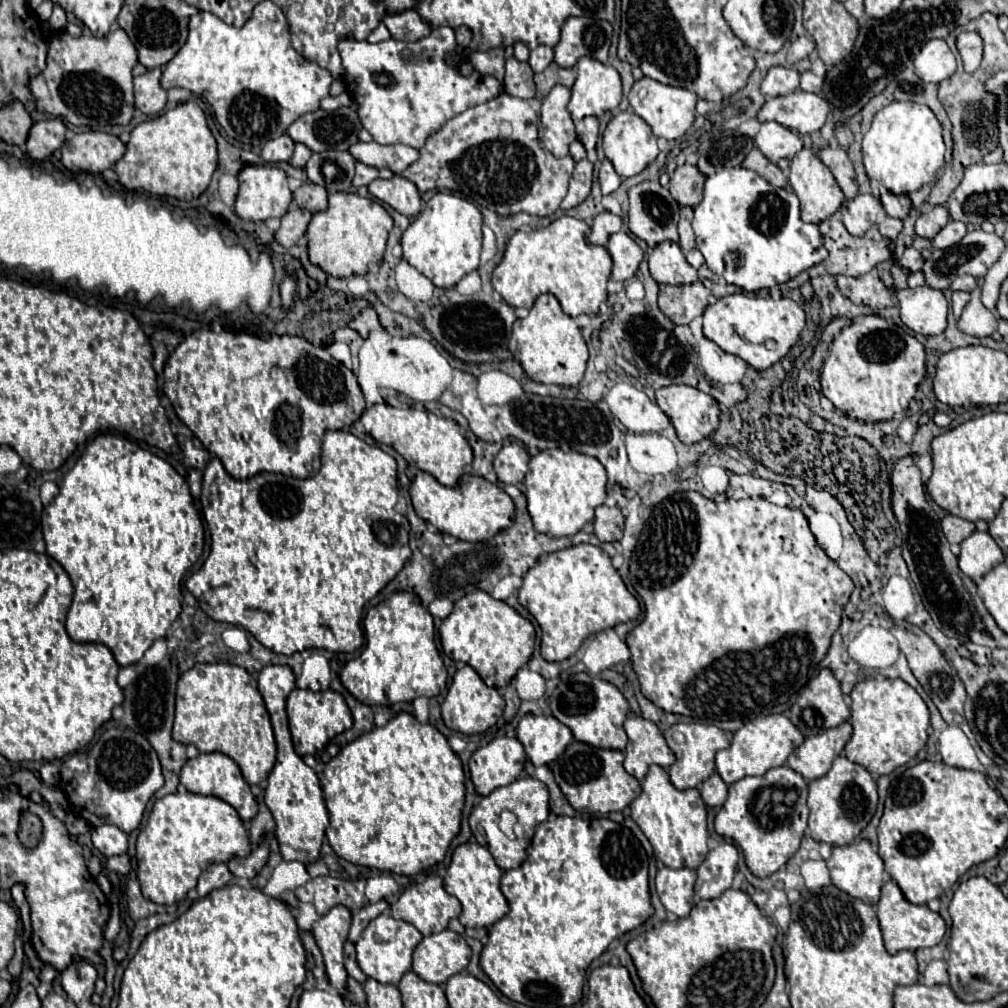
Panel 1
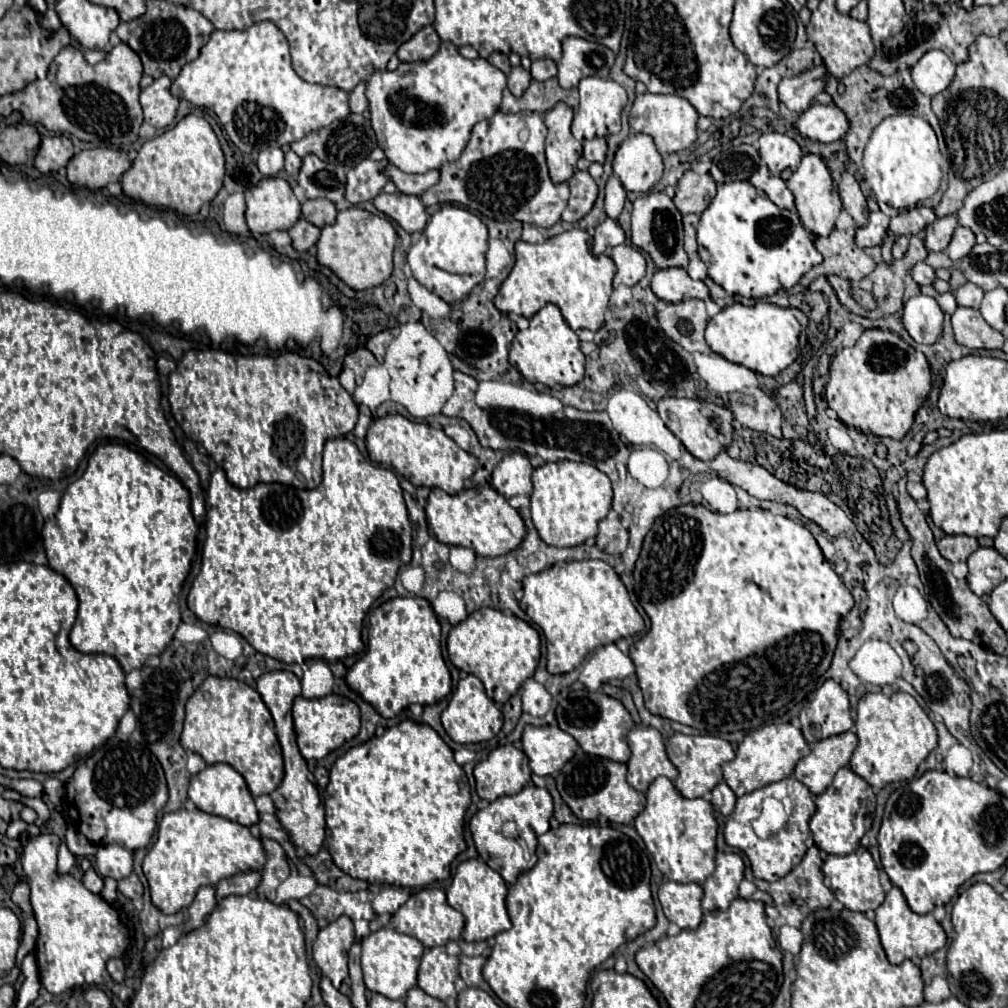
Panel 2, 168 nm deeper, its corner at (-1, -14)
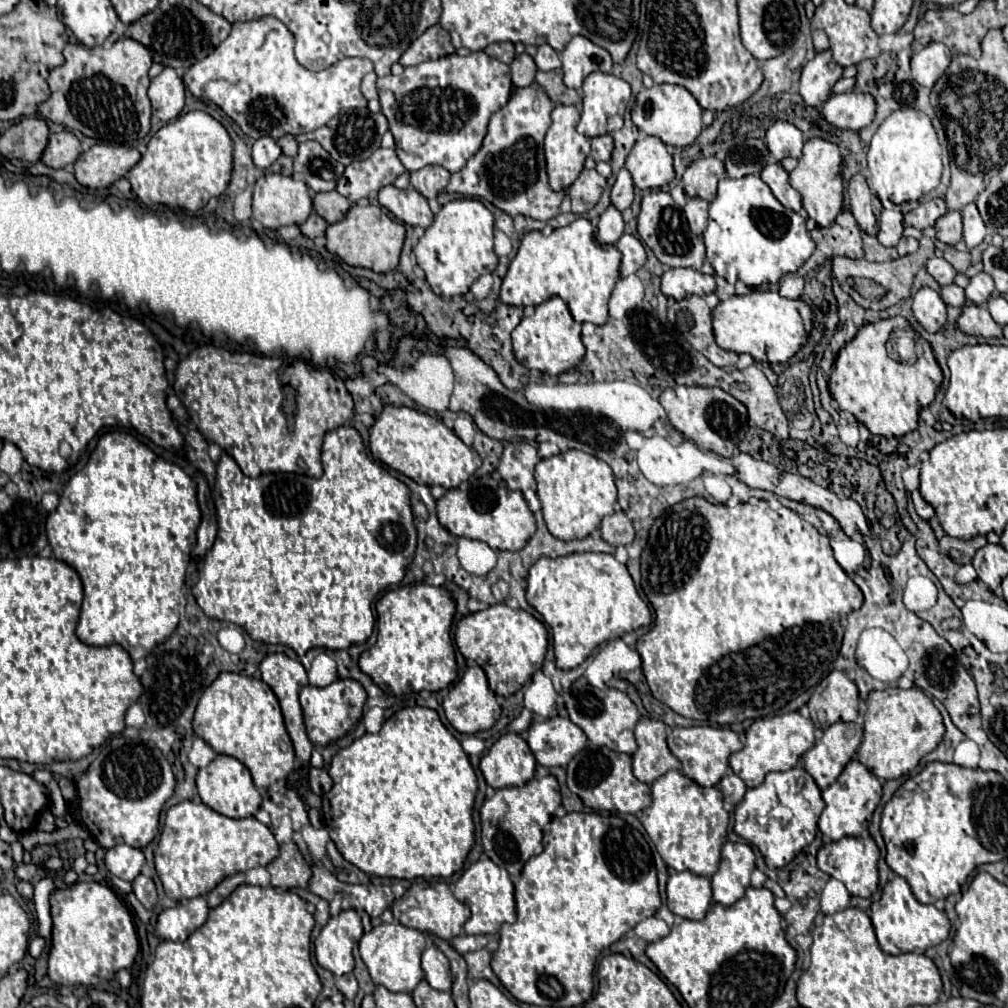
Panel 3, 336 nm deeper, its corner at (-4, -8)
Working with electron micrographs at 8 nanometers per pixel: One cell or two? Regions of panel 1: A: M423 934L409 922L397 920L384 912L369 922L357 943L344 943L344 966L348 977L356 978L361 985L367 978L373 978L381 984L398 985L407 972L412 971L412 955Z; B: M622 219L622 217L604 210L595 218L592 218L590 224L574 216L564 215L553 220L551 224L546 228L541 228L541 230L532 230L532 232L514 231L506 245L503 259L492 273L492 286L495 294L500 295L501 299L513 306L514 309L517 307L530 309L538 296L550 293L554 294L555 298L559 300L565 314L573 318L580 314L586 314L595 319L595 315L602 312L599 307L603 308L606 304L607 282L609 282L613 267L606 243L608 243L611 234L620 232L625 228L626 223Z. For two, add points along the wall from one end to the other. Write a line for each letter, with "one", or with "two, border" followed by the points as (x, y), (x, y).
A: two, border (355, 945), (356, 962), (360, 970), (367, 977)
B: two, border (589, 224), (590, 231), (587, 238), (593, 243), (605, 247)

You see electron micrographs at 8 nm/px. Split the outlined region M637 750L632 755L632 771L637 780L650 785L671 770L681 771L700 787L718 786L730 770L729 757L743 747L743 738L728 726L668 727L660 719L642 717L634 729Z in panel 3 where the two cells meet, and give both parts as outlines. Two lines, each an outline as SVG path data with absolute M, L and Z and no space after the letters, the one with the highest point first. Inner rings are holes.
M642 717L634 729L637 750L632 755L632 771L637 780L650 785L671 770L682 767L667 745L668 725L660 719Z
M714 725L680 727L668 729L666 736L669 750L681 762L680 771L688 776L700 787L718 786L721 779L730 770L729 757L733 752L738 752L743 747L743 738L728 726Z

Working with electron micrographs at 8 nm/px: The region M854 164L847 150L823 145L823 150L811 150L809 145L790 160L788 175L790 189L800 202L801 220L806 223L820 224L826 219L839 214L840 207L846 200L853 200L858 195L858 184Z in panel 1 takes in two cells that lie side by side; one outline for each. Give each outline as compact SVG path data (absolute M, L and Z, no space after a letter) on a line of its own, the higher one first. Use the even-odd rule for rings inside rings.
M823 145L823 150L817 150L821 162L831 170L834 178L837 179L841 191L846 200L853 200L858 195L858 184L854 164L850 160L847 150L843 148L831 148Z
M809 145L790 160L790 173L788 175L790 189L797 195L800 202L801 220L806 223L820 224L826 219L839 214L840 207L846 201L846 196L841 191L837 179L834 178L831 170L821 162L817 150L811 150Z

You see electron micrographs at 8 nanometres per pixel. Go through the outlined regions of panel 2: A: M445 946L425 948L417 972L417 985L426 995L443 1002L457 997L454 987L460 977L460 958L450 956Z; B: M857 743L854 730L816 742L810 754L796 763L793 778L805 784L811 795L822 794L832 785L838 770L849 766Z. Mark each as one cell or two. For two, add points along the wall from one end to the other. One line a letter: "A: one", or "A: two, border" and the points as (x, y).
A: one
B: one

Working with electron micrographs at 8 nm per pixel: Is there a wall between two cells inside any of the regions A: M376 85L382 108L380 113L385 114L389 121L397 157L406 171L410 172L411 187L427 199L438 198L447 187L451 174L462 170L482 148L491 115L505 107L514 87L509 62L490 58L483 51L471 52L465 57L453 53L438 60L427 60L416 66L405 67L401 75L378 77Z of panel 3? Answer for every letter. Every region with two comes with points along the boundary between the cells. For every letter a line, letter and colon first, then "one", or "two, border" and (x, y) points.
A: two, border (410, 172), (425, 165), (438, 164), (451, 173)

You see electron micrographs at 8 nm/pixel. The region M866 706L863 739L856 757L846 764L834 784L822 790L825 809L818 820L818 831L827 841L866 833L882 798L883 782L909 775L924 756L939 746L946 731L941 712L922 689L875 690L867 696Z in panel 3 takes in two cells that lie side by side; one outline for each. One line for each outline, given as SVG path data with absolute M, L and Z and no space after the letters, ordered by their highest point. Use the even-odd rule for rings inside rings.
M922 689L875 690L867 696L866 706L866 713L862 717L863 739L856 758L882 782L909 775L919 761L933 752L943 740L946 731L943 716L930 695Z
M854 757L845 766L841 775L834 784L822 790L825 809L818 820L818 831L821 831L825 840L834 841L844 836L862 836L871 824L871 816L881 800L882 784L873 772L863 766L859 759Z

